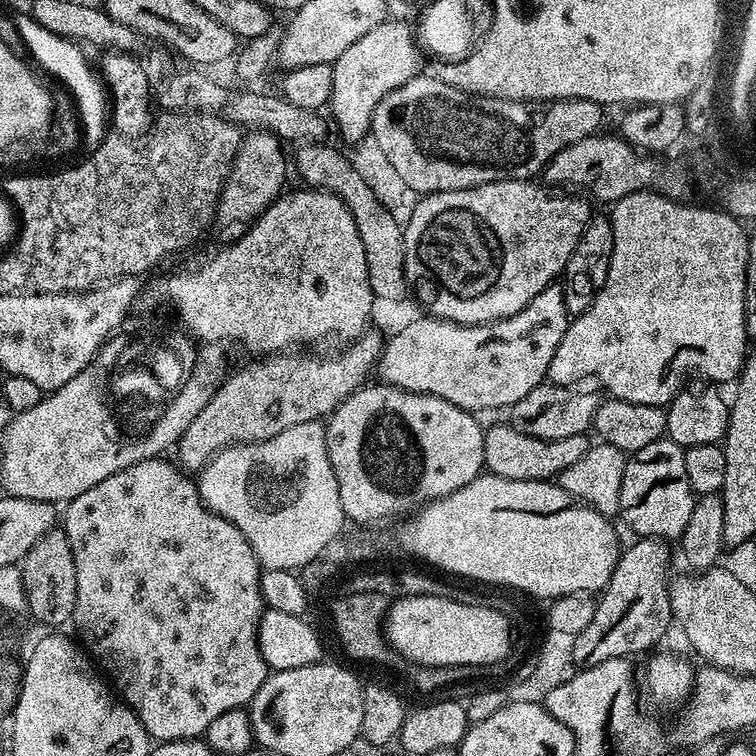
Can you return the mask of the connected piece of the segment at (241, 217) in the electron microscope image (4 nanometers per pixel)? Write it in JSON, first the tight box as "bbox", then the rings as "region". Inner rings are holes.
{"bbox":[215,130,290,234],"region":[[[252,130],[240,141],[240,149],[232,163],[228,177],[224,180],[224,188],[220,191],[220,202],[216,205],[215,223],[229,228],[232,234],[244,231],[246,225],[261,216],[281,195],[285,187],[284,175],[290,172],[290,164],[284,161],[284,148],[280,137],[272,132]],[[281,187],[281,188],[280,188]]]}

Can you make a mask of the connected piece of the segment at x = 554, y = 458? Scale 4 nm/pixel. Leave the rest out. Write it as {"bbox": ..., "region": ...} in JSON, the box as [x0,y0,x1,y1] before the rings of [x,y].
{"bbox":[484,422,590,481],"region":[[[508,422],[496,424],[493,428],[488,426],[484,428],[484,466],[491,475],[501,476],[502,478],[551,481],[553,478],[559,477],[560,472],[566,470],[566,466],[574,466],[574,462],[578,462],[578,458],[582,458],[582,454],[586,454],[586,450],[590,446],[590,440],[588,439],[589,437],[585,434],[574,434],[574,438],[543,440],[516,431]]]}

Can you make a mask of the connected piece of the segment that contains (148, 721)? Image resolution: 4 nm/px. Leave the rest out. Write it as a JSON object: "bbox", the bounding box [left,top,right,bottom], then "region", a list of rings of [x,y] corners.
{"bbox":[62,458,270,742],"region":[[[157,458],[134,462],[134,466],[126,466],[126,470],[118,470],[118,474],[110,474],[110,478],[105,478],[102,482],[98,482],[98,486],[86,490],[86,494],[78,494],[78,498],[67,501],[65,508],[68,509],[65,512],[63,509],[62,512],[62,527],[70,542],[70,550],[74,554],[78,582],[74,614],[71,618],[71,623],[76,624],[75,635],[86,649],[87,655],[103,669],[106,676],[108,671],[107,679],[114,685],[119,699],[131,708],[132,713],[142,722],[149,737],[156,742],[195,740],[203,737],[210,722],[214,722],[214,718],[218,718],[226,710],[251,705],[254,694],[258,694],[262,682],[270,675],[268,663],[262,658],[262,650],[258,646],[260,618],[266,611],[260,593],[262,571],[260,561],[256,559],[250,542],[246,542],[242,530],[238,530],[238,526],[234,526],[226,518],[211,512],[200,500],[197,481],[181,471],[171,459],[169,460]]]}

